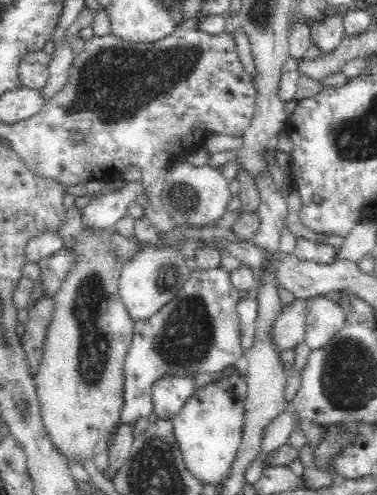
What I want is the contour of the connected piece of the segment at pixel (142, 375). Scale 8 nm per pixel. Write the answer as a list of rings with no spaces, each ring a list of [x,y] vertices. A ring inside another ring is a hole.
[[[218,267],[214,270],[193,269],[184,280],[180,291],[160,311],[133,323],[133,338],[127,347],[122,364],[121,385],[123,402],[119,413],[119,424],[135,427],[140,419],[146,419],[153,411],[152,387],[164,377],[194,377],[200,373],[220,373],[226,367],[243,364],[245,349],[241,344],[237,306],[241,301],[239,292],[231,286],[229,273]]]

